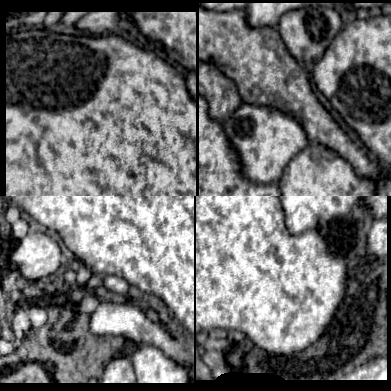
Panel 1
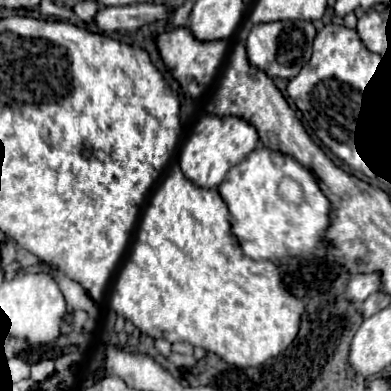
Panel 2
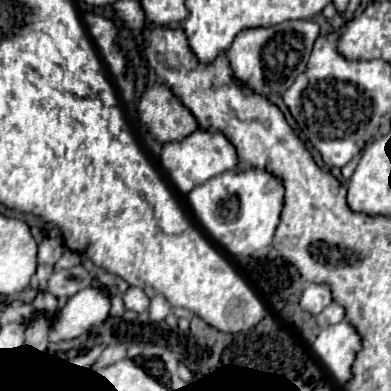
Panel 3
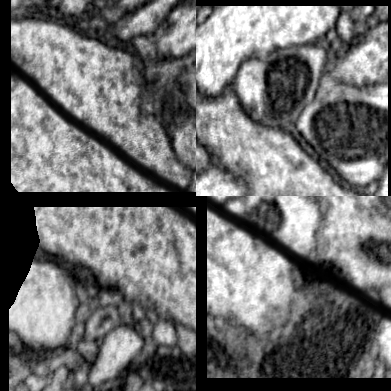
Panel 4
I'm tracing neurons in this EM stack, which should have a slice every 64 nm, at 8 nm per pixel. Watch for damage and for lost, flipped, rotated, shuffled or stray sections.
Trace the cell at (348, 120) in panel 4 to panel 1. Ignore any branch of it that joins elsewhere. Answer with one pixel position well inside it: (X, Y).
(375, 75)

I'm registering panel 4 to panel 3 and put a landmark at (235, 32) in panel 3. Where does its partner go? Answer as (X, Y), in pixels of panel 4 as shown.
(239, 57)

